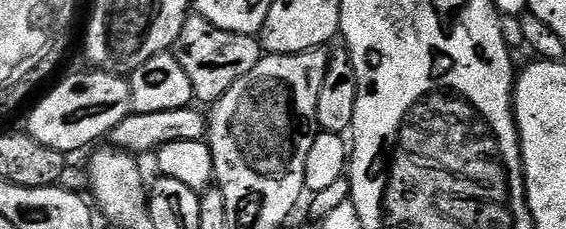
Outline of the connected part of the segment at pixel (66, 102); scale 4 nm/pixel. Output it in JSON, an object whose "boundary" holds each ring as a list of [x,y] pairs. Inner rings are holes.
{"boundary":[[[88,69],[82,75],[69,75],[50,95],[45,95],[37,103],[37,108],[29,115],[27,134],[44,147],[56,151],[72,153],[89,147],[109,137],[117,125],[131,114],[133,94],[129,92],[128,78],[114,75],[100,69]]]}

